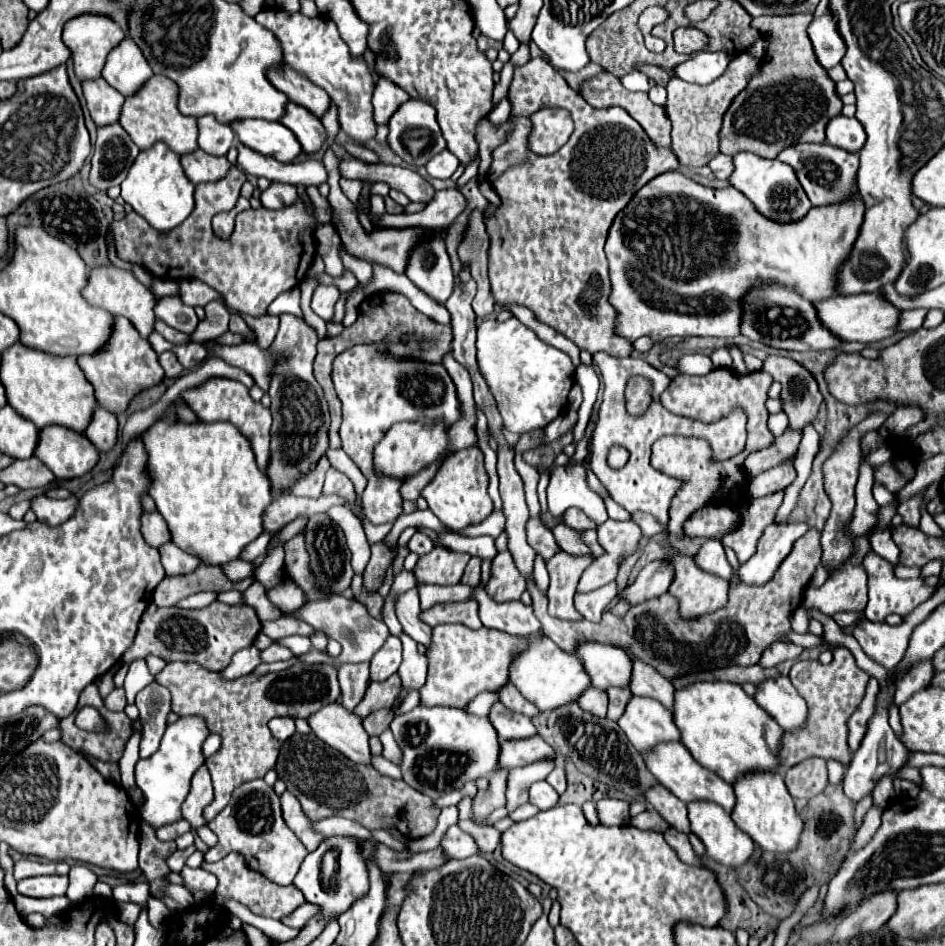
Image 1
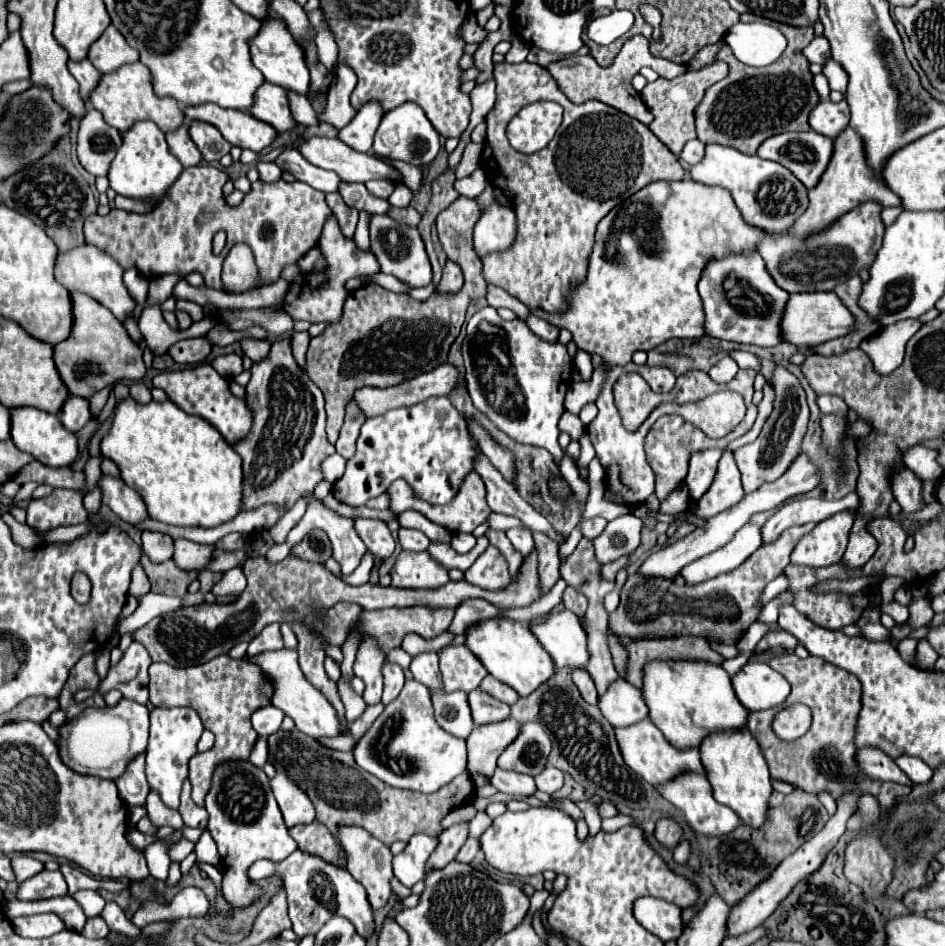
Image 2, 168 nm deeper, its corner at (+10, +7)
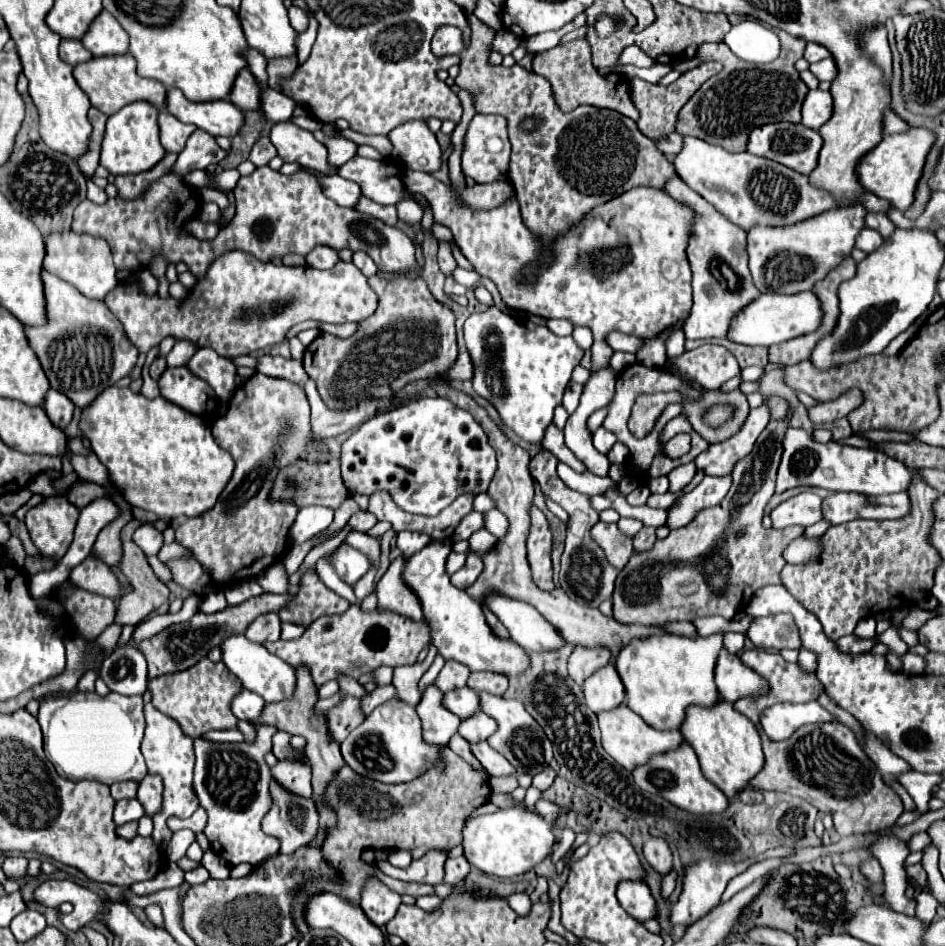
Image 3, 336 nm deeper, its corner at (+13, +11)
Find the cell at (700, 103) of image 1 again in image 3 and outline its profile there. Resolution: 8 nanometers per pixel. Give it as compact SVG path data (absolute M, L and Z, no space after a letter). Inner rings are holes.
M707 62L707 64L701 64L693 70L687 70L685 74L681 74L673 84L669 86L657 86L657 84L649 84L645 80L631 80L631 98L633 98L633 104L637 106L637 110L641 112L641 118L639 118L639 130L651 138L651 140L659 140L671 132L675 132L675 124L677 124L677 116L679 116L679 110L685 106L685 102L701 88L701 84L715 76L717 72L721 72L721 64L719 62Z

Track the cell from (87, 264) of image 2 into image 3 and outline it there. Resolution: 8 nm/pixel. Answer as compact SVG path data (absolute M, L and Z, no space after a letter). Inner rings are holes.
M63 230L47 236L45 246L47 256L43 260L43 268L57 278L73 284L87 298L105 300L105 296L117 288L117 268L113 266L109 244L103 238L89 238L87 234L73 234L71 230Z

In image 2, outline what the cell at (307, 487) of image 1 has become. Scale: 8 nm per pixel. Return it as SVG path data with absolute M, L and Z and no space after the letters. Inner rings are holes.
M308 494L306 498L310 500L310 504L308 504L308 510L306 510L304 518L302 518L302 520L290 530L290 534L288 534L288 538L286 538L286 542L284 542L282 546L272 546L272 548L266 552L266 558L268 558L272 564L278 562L278 560L282 562L282 560L286 558L288 550L290 550L294 544L298 544L298 542L302 540L304 534L308 534L312 528L322 528L322 530L328 534L330 542L332 542L332 558L340 564L342 574L352 574L352 572L358 568L362 556L366 554L366 546L364 546L364 542L360 540L360 536L356 534L356 530L354 530L354 522L348 520L348 518L342 518L342 516L334 514L334 512L328 510L328 508L324 508L320 500L312 500L312 494Z

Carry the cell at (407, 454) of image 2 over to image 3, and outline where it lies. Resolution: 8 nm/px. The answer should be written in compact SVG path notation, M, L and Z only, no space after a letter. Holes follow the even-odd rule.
M443 396L417 398L369 418L341 448L341 478L349 494L389 490L403 510L425 516L439 514L463 492L485 492L495 468L495 452L481 426Z

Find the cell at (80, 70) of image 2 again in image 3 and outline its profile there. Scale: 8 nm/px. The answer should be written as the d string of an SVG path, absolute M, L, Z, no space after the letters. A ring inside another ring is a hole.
M67 40L61 42L59 54L61 54L61 58L63 58L67 64L71 64L71 66L77 66L77 64L87 62L87 60L93 58L93 54L89 54L89 50L85 50L81 42L67 42Z

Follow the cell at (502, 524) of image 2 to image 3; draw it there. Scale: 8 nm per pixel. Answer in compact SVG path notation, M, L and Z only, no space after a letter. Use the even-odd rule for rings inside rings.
M469 512L463 520L461 520L461 524L457 526L457 530L455 530L455 534L453 534L453 540L457 542L457 540L467 540L473 532L477 532L479 528L483 528L485 526L485 520L483 520L483 514L481 512Z

